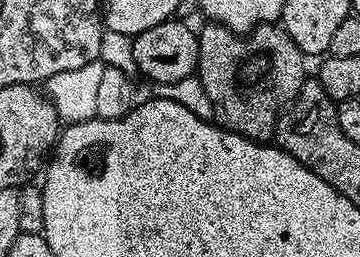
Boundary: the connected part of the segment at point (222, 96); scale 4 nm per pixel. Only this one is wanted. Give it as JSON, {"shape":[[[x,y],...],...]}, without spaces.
{"shape":[[[277,23],[257,25],[248,33],[232,33],[225,25],[206,24],[205,30],[197,33],[199,43],[199,59],[195,76],[203,83],[203,91],[207,91],[207,99],[211,99],[213,121],[223,129],[243,135],[252,141],[268,142],[274,136],[277,120],[283,110],[295,98],[301,84],[307,80],[305,73],[306,54],[295,47],[295,39],[285,33]]]}

